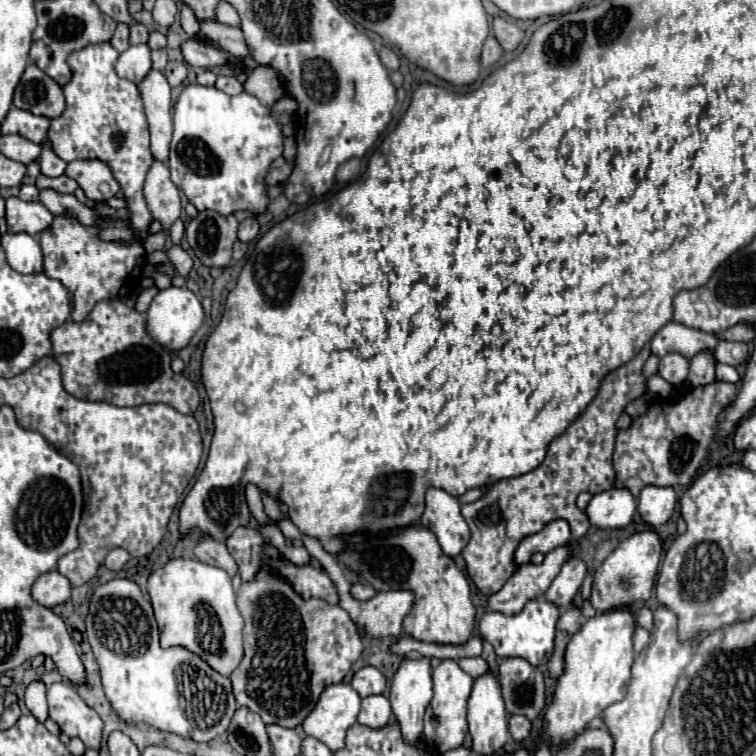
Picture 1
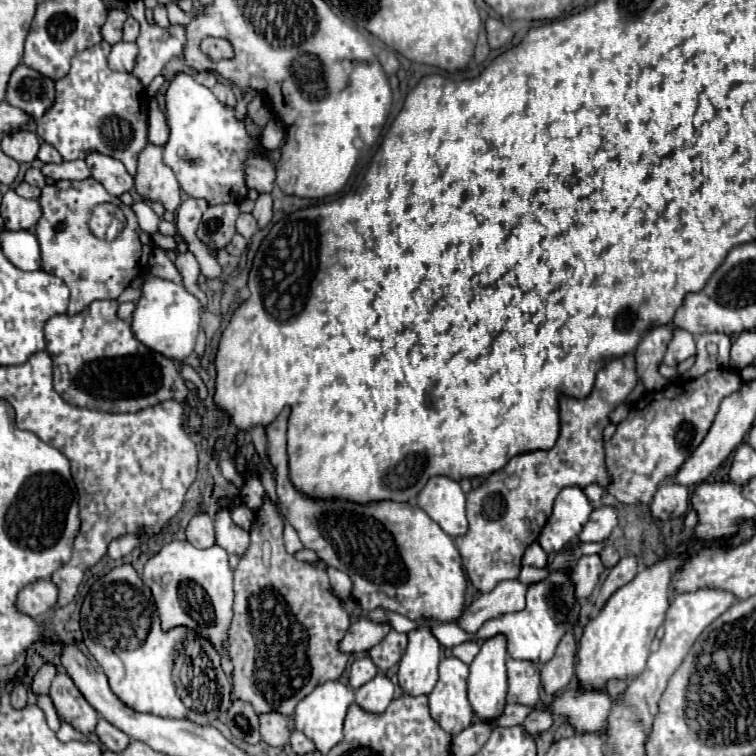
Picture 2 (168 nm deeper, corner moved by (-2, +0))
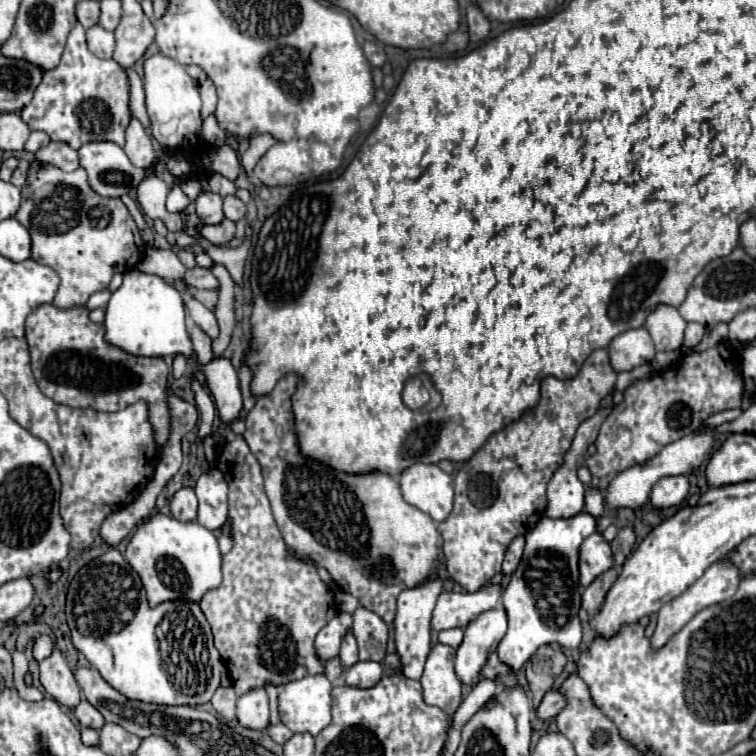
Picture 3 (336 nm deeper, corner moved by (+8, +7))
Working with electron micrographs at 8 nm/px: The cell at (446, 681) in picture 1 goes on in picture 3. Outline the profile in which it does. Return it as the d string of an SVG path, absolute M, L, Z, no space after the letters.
M446 644L432 646L420 684L424 688L424 702L442 708L448 716L456 712L462 702L462 682L454 672L456 650Z

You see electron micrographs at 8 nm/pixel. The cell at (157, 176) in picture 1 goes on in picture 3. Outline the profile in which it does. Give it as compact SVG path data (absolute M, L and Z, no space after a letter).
M130 118L130 124L126 128L126 144L124 144L124 152L128 154L128 158L150 172L150 162L156 158L156 148L150 136L146 136L142 124L136 118Z

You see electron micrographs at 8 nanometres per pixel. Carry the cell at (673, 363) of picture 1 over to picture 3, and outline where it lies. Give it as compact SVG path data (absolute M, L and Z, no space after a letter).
M658 304L644 322L644 328L650 332L656 350L678 350L684 340L686 320L674 306Z

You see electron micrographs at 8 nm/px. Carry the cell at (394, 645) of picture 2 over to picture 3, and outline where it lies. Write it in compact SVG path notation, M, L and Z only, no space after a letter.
M358 606L354 612L352 632L358 640L360 660L374 660L374 662L384 660L386 642L388 642L388 626L380 616L376 616L372 610Z

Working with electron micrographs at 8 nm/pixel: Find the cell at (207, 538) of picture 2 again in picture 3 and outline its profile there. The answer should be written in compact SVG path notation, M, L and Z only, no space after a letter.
M180 488L172 500L170 500L170 512L174 518L182 520L182 522L188 522L188 520L196 520L196 514L198 514L198 500L196 500L196 494L194 494L194 488Z

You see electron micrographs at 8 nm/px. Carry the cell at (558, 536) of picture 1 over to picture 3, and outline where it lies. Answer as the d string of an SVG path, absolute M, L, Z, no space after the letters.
M606 396L606 398L602 400L600 410L598 410L592 418L584 420L584 422L578 426L578 432L576 432L576 436L574 436L574 440L572 440L570 452L566 452L564 462L558 466L558 470L554 472L554 476L552 476L550 484L548 484L548 506L546 506L546 512L544 512L548 518L572 518L572 516L576 516L578 512L584 510L584 490L586 490L586 488L584 488L584 484L578 480L576 472L578 472L580 464L584 462L586 448L596 440L598 428L600 428L600 424L602 424L602 420L610 414L610 410L612 410L612 398Z

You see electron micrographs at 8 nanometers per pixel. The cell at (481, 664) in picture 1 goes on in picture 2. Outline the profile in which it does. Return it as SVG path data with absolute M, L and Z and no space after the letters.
M466 641L466 643L462 643L462 645L452 647L454 657L458 657L460 661L464 661L466 665L472 663L472 659L478 655L478 651L480 651L480 647L478 647L474 641Z

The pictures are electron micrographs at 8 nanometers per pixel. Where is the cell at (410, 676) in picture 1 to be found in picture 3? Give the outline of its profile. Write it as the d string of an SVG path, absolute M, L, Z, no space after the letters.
M438 574L430 576L430 580L418 584L416 588L404 588L398 596L398 612L394 618L394 628L396 628L396 652L402 656L402 674L412 680L420 680L424 662L430 652L430 620L432 620L432 610L436 606L436 598L442 592L442 580Z

